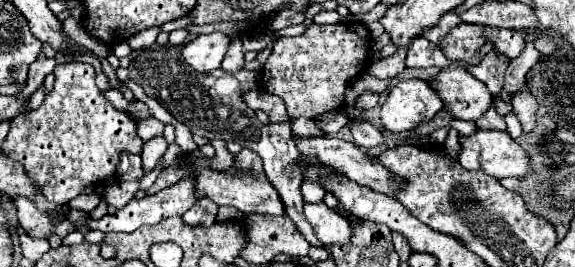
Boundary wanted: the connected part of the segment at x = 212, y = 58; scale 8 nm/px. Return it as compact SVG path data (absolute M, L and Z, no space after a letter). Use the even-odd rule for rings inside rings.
M224 32L196 36L182 48L182 56L194 70L202 74L210 74L212 70L220 68L230 42L232 38L226 36Z

